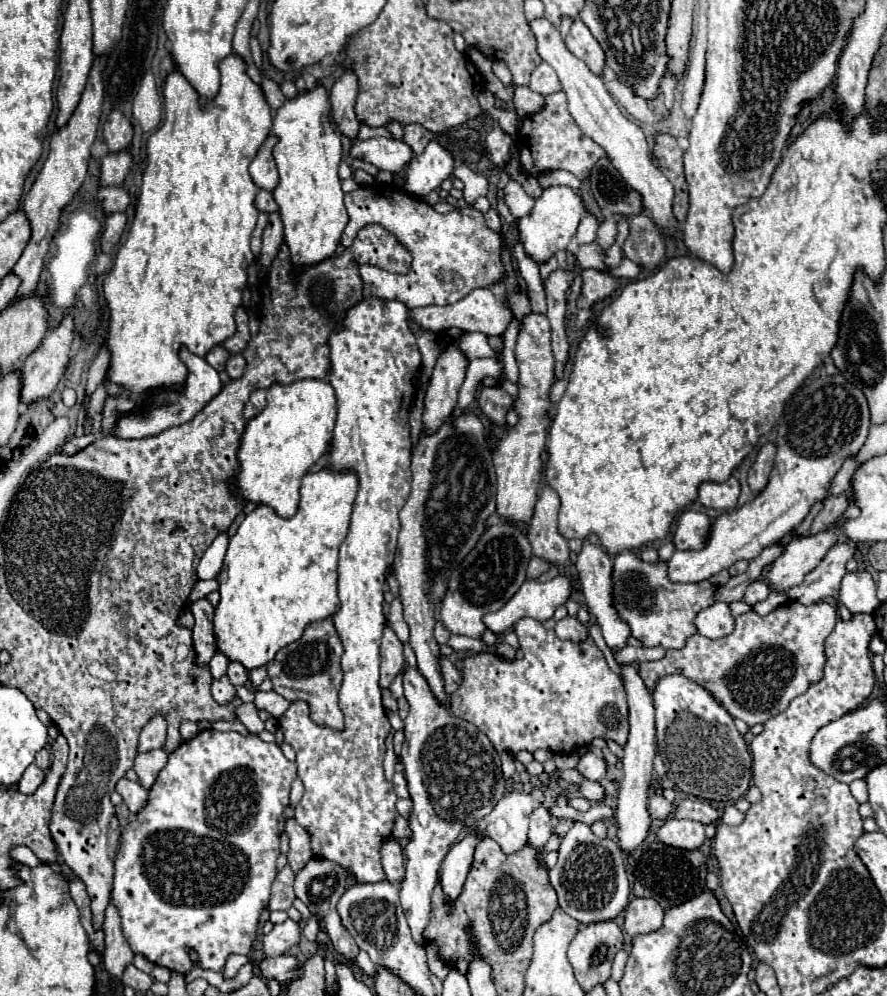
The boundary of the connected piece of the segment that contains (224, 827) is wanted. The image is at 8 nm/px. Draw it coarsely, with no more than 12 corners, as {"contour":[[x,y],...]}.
{"contour":[[200,731],[116,853],[134,953],[248,955],[296,765]]}

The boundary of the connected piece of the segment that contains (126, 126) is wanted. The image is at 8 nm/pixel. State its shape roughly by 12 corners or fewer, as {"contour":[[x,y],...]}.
{"contour":[[122,111],[104,123],[110,151],[122,151],[132,141],[132,123]]}

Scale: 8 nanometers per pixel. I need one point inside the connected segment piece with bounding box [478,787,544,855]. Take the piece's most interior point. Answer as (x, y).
(508, 824)

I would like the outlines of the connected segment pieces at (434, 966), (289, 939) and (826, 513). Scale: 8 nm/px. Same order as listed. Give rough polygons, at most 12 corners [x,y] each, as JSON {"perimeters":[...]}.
{"perimeters":[[[426,945],[428,967],[444,979],[450,967],[438,957],[434,945]],[[286,919],[264,935],[266,957],[300,941],[300,923]],[[830,495],[812,521],[810,533],[828,529],[842,515],[848,497]]]}

